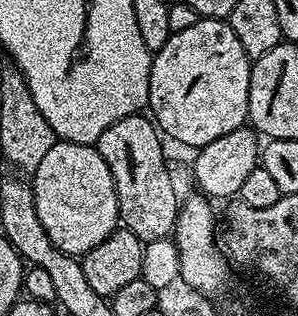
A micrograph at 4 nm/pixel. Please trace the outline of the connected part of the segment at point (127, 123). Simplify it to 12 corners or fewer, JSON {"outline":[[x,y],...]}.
{"outline":[[144,114],[96,141],[117,214],[142,243],[168,239],[179,198]]}

